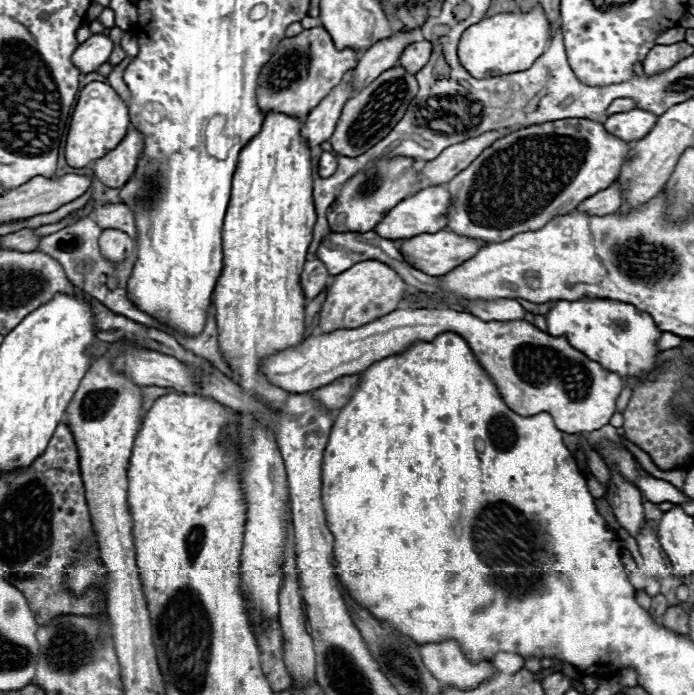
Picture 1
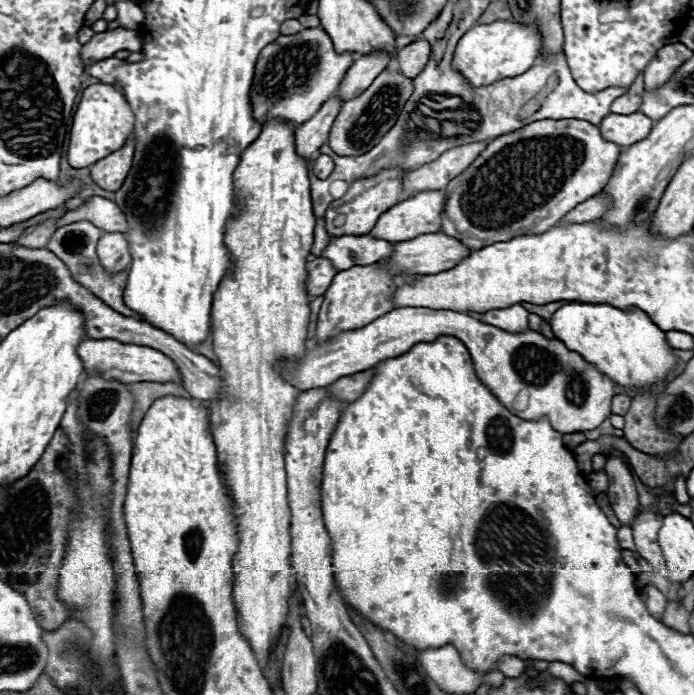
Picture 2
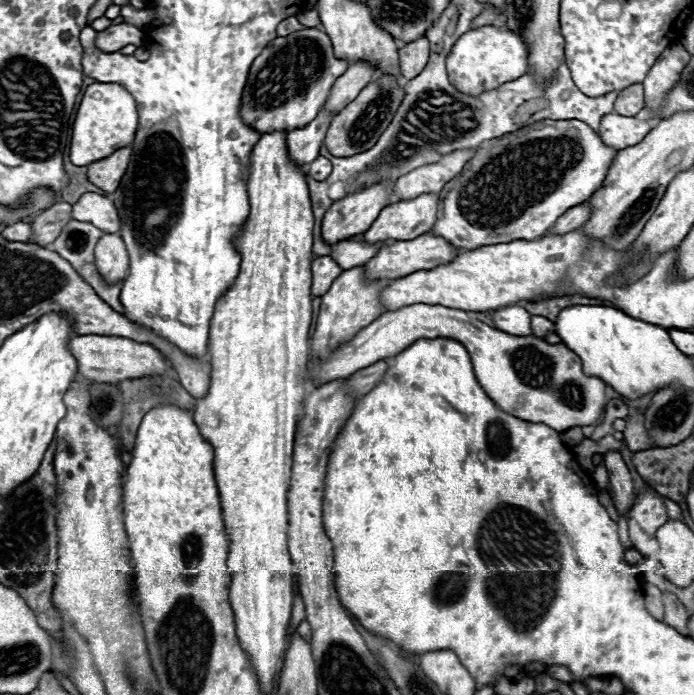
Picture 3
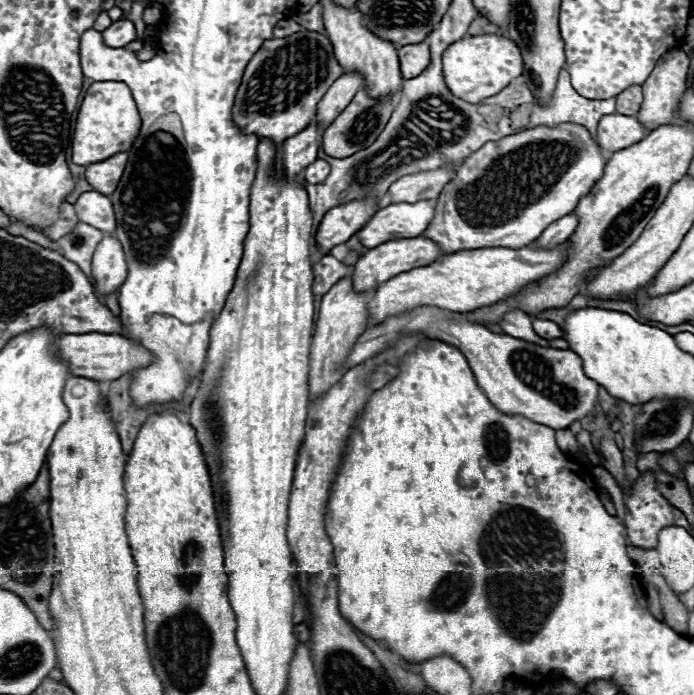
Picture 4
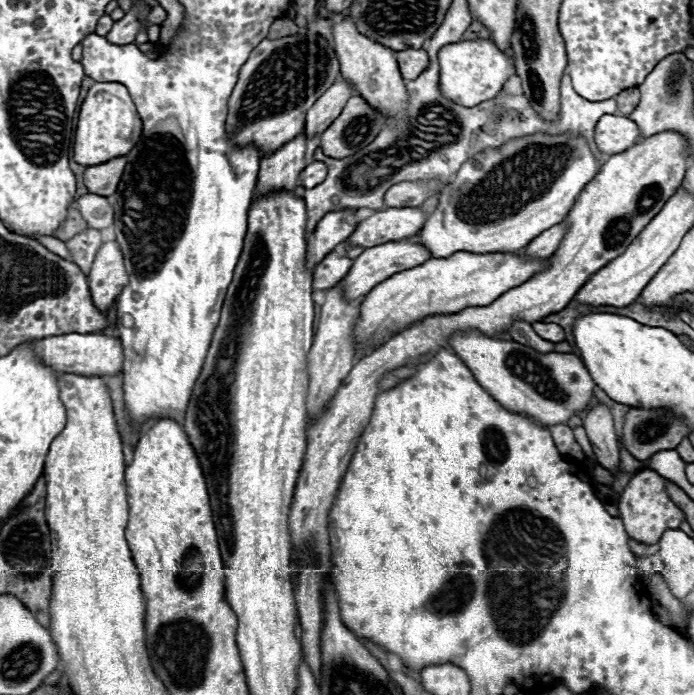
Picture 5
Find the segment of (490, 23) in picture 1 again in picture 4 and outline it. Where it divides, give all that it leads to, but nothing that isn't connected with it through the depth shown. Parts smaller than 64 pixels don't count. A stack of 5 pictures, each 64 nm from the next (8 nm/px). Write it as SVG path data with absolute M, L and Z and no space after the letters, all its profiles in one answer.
M484 34L484 36L464 36L462 40L450 44L442 54L444 64L444 82L448 90L470 104L478 104L484 98L490 98L498 94L502 88L508 86L508 82L516 76L520 76L522 62L520 62L520 50L518 46L498 34Z

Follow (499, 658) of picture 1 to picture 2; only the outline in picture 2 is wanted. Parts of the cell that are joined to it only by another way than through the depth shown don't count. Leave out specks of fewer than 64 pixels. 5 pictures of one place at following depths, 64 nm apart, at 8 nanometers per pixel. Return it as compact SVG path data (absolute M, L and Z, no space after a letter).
M508 656L508 658L504 658L504 660L500 662L500 672L502 672L504 676L508 676L508 678L518 678L518 676L522 676L524 668L526 668L526 664L524 664L520 658Z

